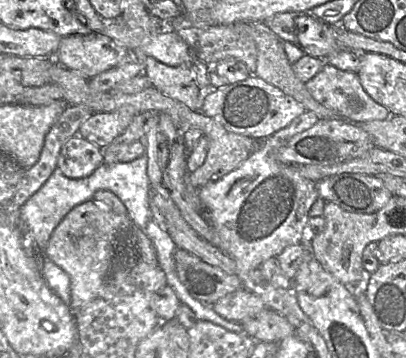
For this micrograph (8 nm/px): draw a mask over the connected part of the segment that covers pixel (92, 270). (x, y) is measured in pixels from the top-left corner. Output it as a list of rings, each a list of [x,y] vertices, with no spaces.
[[[93,198],[72,208],[53,230],[44,256],[68,274],[71,291],[69,307],[72,312],[82,308],[97,296],[110,271],[116,242],[127,230],[133,233],[144,259],[158,265],[155,248],[143,229],[135,225],[127,214],[116,214],[96,203]]]

